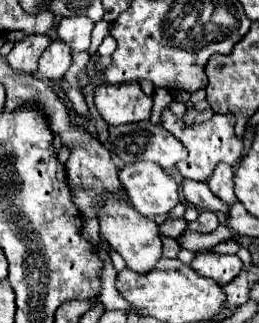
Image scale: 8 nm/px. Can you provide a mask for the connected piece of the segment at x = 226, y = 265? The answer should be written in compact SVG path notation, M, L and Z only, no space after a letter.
M200 252L194 256L190 264L200 276L218 280L218 284L230 284L236 274L242 270L242 262L236 254L216 254L216 252Z

